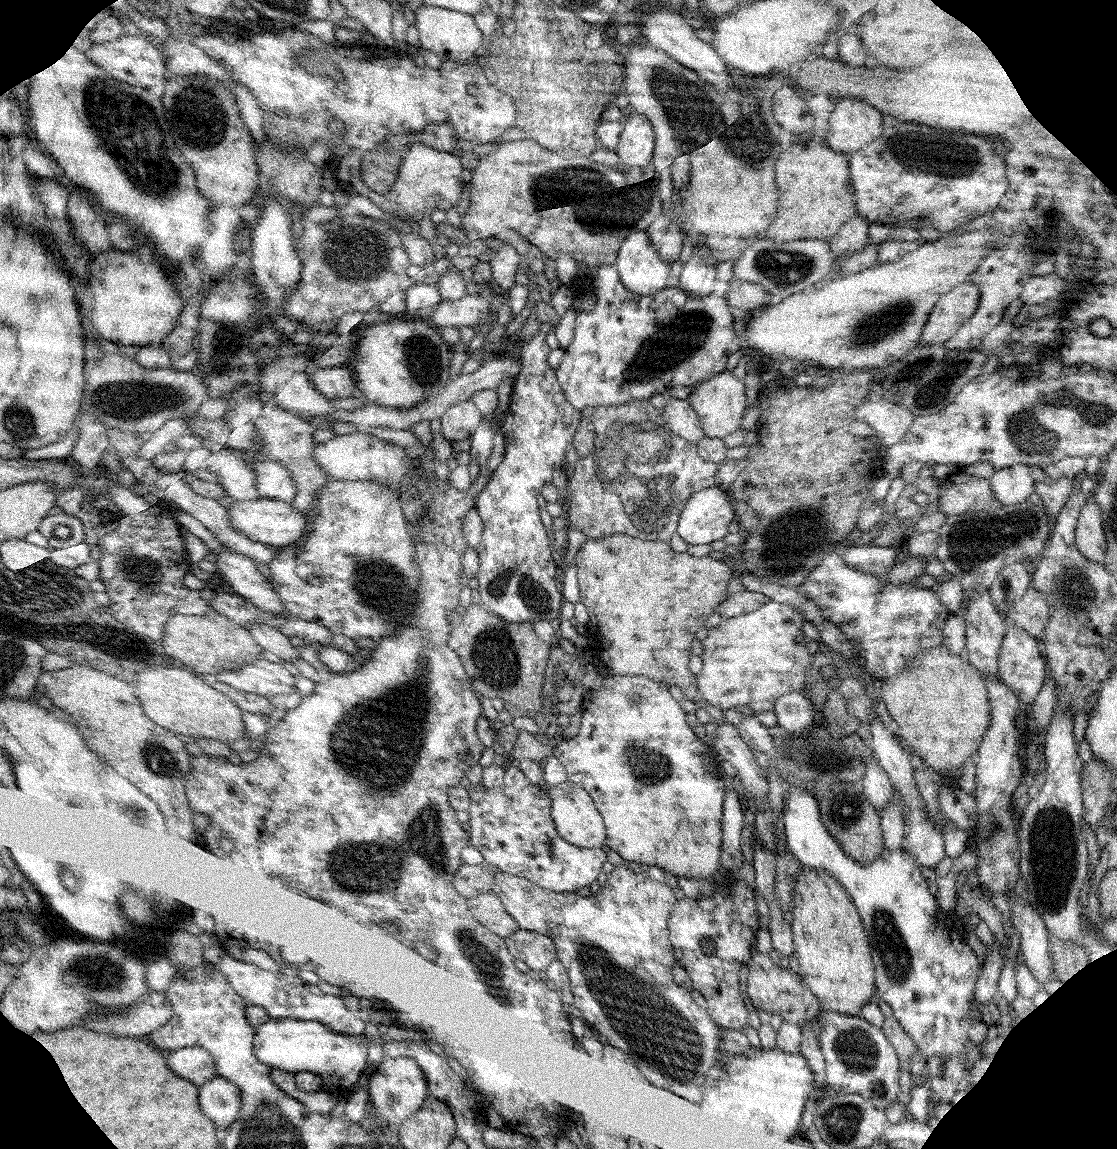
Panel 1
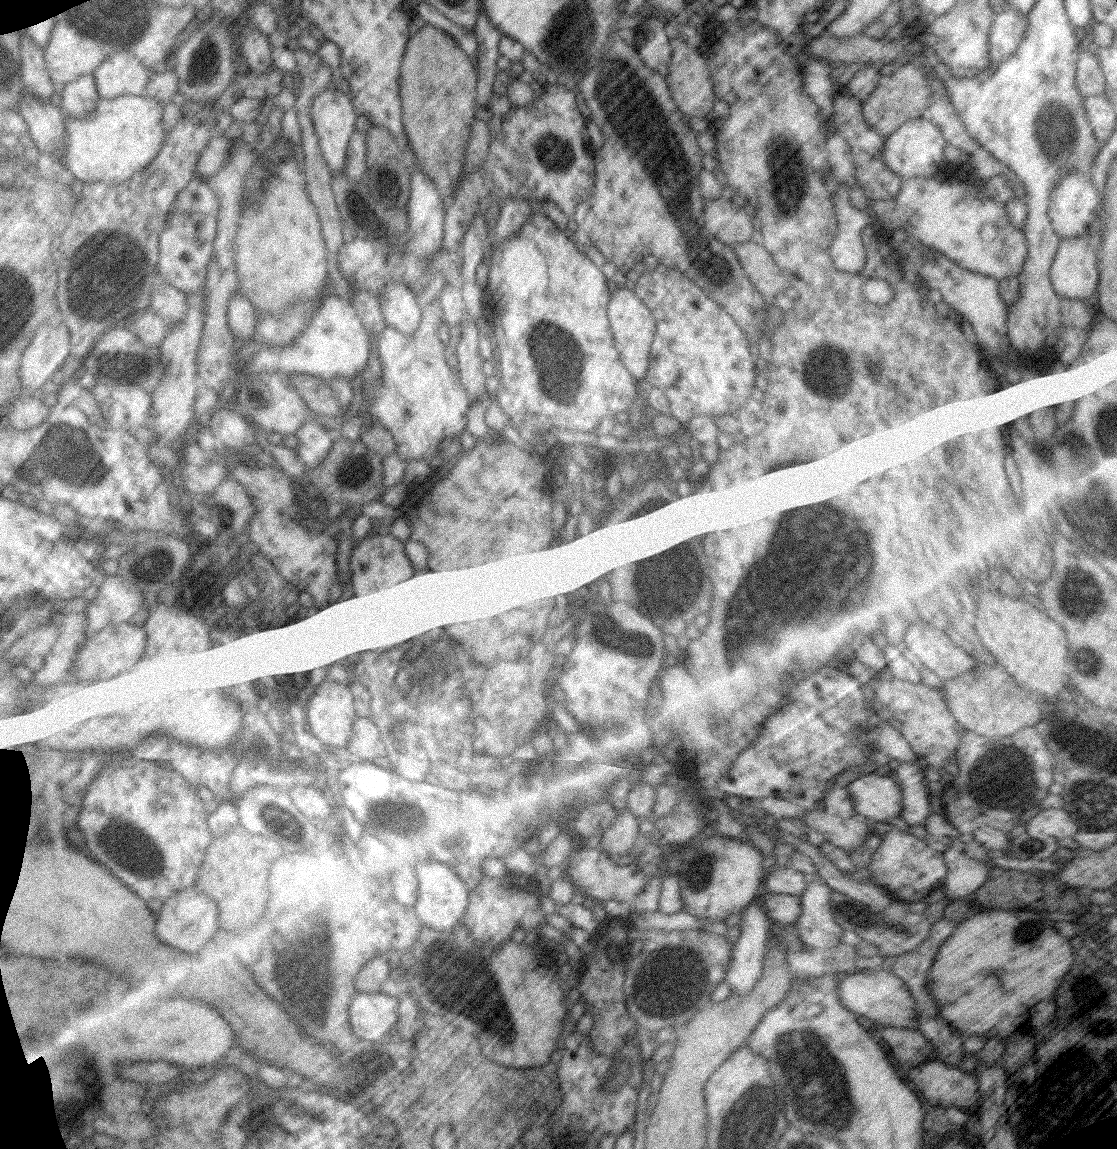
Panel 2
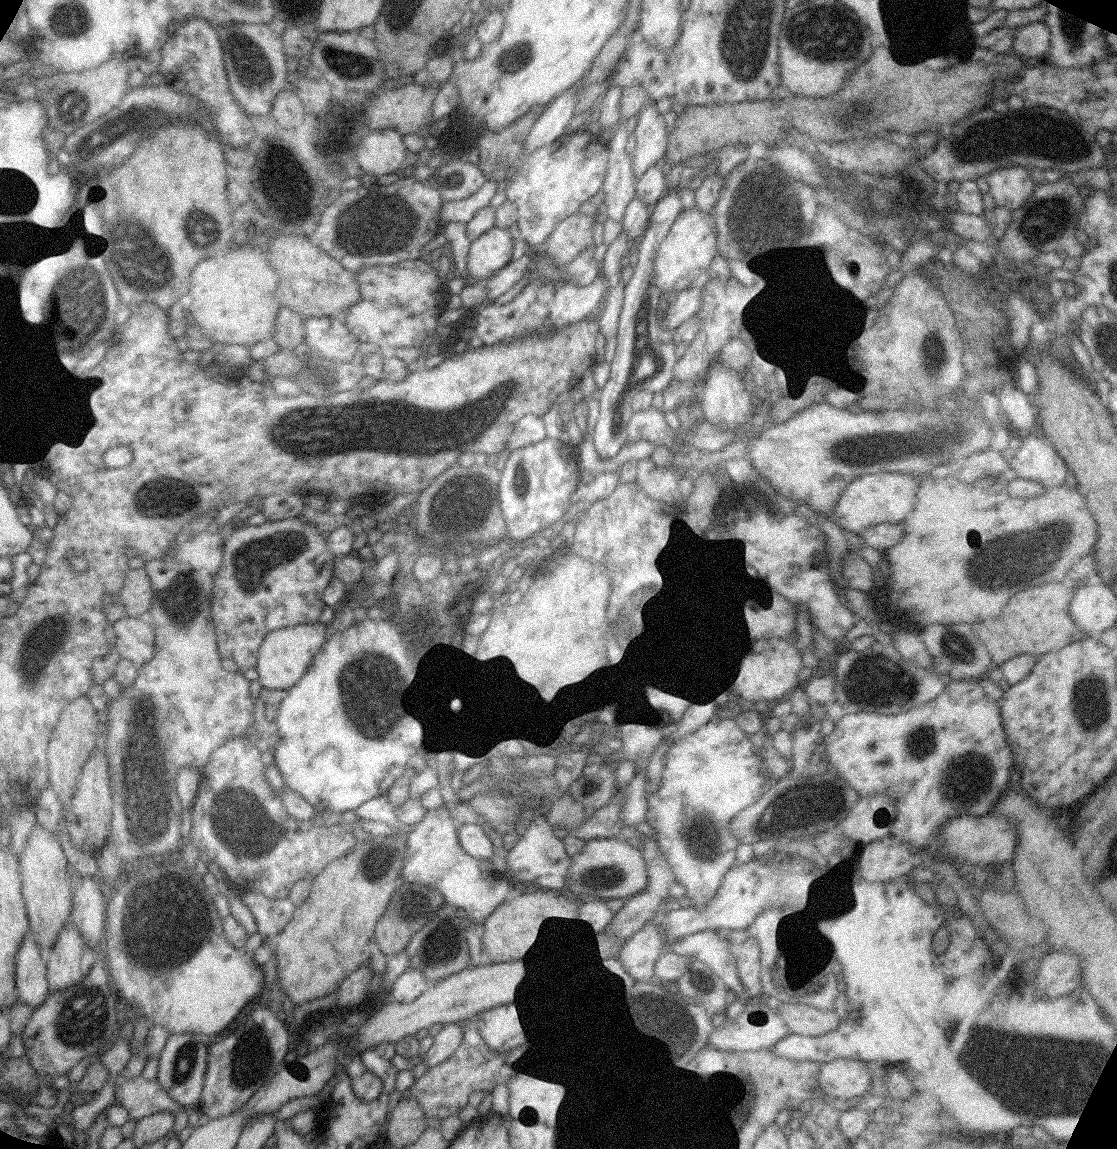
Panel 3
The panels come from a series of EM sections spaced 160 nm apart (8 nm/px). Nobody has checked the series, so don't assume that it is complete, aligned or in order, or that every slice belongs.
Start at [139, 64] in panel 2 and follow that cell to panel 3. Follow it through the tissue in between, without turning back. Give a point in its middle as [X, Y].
[531, 1140]

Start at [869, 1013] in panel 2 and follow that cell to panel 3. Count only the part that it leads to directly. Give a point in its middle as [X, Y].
[660, 12]

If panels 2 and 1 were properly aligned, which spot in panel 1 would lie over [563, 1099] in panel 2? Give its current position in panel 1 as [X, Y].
[441, 126]

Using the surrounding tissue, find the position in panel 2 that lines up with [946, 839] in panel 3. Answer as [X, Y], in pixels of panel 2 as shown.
[104, 650]

